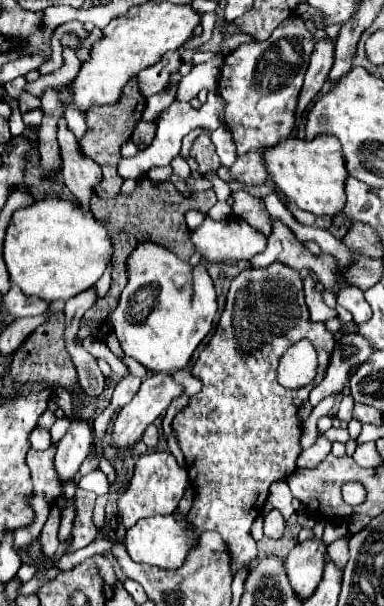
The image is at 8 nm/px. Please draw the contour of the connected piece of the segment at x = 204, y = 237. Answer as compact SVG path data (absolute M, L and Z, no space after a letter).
M228 216L226 220L220 222L206 218L204 224L192 232L192 242L196 250L202 254L202 258L210 264L240 264L240 262L250 262L250 258L260 254L268 244L268 238L260 230L252 228L244 218Z

